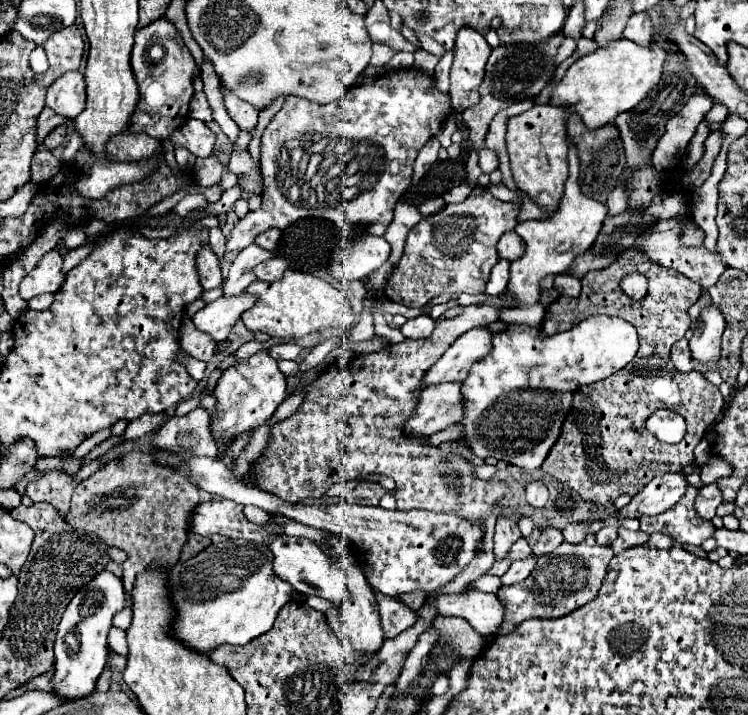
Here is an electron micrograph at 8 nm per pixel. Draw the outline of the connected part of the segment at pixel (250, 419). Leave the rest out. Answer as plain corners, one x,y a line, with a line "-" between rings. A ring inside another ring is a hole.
258,351
256,355
252,355
246,363
238,363
230,369
224,371
222,379
218,381
216,389
214,389
214,397
218,401
216,405
216,419
212,423
212,437
216,439
216,445
218,445
218,453
224,453
228,449
228,445
238,439
242,433
248,433
248,431
254,431
258,429
260,425
264,425
268,419
272,419
276,407
288,397
286,393
286,377
282,375
282,371
278,369
276,361
268,355
268,351

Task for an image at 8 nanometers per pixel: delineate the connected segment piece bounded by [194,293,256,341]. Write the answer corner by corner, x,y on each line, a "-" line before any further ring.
248,293
220,297
194,315
196,327
204,333
210,333
216,341
224,341
230,329
234,327
234,323
240,319
240,315
246,309
250,309
254,303
256,303
256,295
248,295

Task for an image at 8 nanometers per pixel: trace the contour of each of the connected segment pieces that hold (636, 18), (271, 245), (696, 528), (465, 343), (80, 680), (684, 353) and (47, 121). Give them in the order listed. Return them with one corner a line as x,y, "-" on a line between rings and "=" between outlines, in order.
636,13
628,19
628,25
624,29
624,37
638,43
638,45
650,45
652,43
652,21
646,13
=
272,229
272,231
264,233
264,235
258,235
254,242
258,247
262,247
262,249
266,249
266,251
274,253
274,251
276,251
276,247
278,247
278,239
280,239
280,231
=
690,485
682,499
666,513
660,513
656,517
640,517
640,529
648,535
664,533
684,545
700,547
706,539
712,537
716,527
712,525
712,521
696,519
694,511
696,493
698,489
=
476,327
462,335
460,341
452,343
452,347
430,367
430,371
422,379
422,389
438,383
462,383
476,359
482,359
492,349
492,333
486,327
=
102,571
90,583
86,583
66,607
54,639
54,677
50,681
52,691
64,699
82,699
94,693
96,681
106,667
108,643
106,635
112,627
112,617
126,607
124,587
120,577
110,571
=
680,339
672,345
672,353
670,359
674,363
674,367
680,373
690,373
692,371
692,361
690,361
690,347
688,347
688,339
=
44,107
44,111
40,113
40,117
38,117
38,143
42,145
42,141
44,141
44,137
54,129
54,127
58,127
58,125
62,125
62,123
66,123
68,119
66,117
62,117
62,115
58,115
58,113
54,113
52,109
48,109
48,107

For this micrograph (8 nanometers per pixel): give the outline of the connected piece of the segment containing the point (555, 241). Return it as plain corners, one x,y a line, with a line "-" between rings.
570,145
568,163
570,163
570,177
566,181
566,193
562,197
558,211
550,219
524,221
524,223
516,225
516,229
514,229
524,239
526,253
522,259
518,259
516,263
510,265
510,281
508,281
506,291
508,291
508,295
512,295
518,301
520,307
538,303
540,279
546,275
558,275
560,271
566,271
566,267
570,267
574,257
584,253
594,243
596,235
600,233
600,229
604,225
608,207
600,201
594,201
594,199
582,195
582,191
578,187
578,159
576,159
576,151
572,151
572,145

